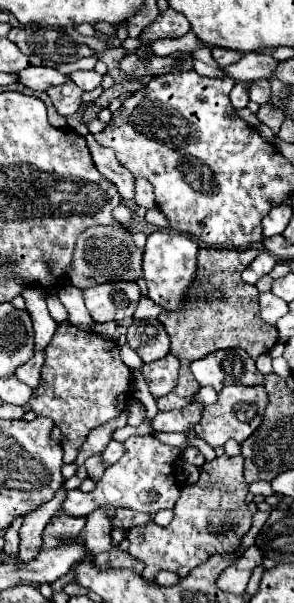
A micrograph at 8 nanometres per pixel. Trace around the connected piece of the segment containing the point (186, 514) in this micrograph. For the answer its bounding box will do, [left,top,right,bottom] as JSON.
[130,457,252,583]

